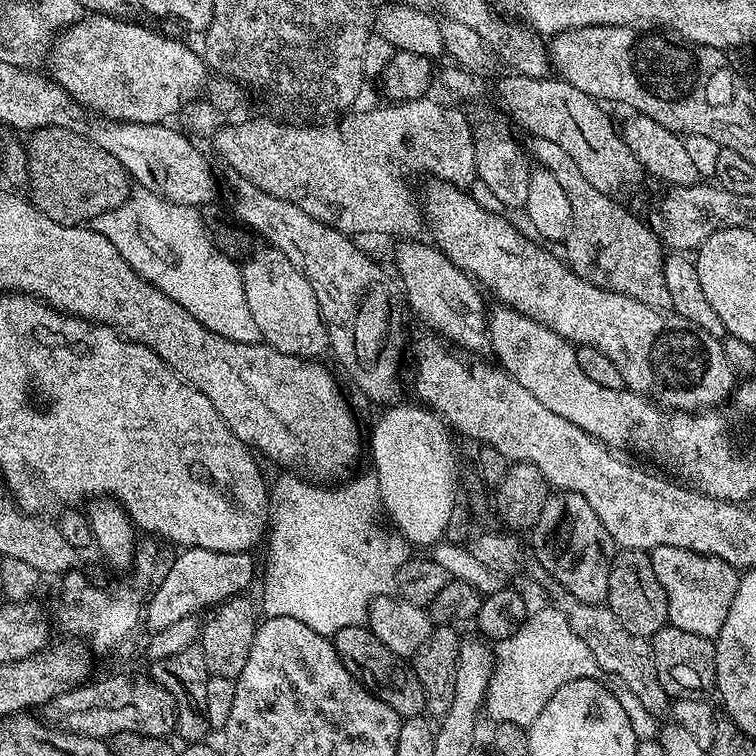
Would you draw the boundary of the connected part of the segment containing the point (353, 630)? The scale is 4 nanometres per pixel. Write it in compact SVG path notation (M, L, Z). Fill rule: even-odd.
M346 626L346 630L338 630L331 637L332 645L336 647L338 658L342 658L342 666L350 670L355 680L359 680L369 692L373 692L379 700L385 700L401 718L421 715L426 709L426 694L424 684L418 678L415 667L396 656L367 626Z

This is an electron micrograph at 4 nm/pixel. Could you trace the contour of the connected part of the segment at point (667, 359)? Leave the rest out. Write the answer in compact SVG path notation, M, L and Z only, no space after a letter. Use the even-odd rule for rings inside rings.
M433 179L431 183L424 196L422 192L422 211L427 227L430 232L432 228L436 235L435 247L467 276L485 289L488 287L503 307L534 318L534 322L554 330L554 334L566 338L573 346L585 344L602 350L602 354L618 366L627 391L637 392L662 408L674 412L702 412L725 403L731 397L737 387L738 376L727 361L717 337L706 334L706 330L694 326L694 322L671 311L651 308L629 296L586 282L565 261L563 264L554 253L539 248L535 239L521 233L512 220L503 220L502 215L483 209L472 197L471 191L448 184L445 180Z

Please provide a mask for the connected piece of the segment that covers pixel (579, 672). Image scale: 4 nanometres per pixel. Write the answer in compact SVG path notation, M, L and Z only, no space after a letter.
M547 606L541 612L533 611L528 621L510 638L499 641L494 648L492 678L488 683L488 697L483 711L492 722L514 722L514 726L531 728L534 718L542 714L546 702L575 680L597 680L616 693L622 687L617 676L611 676L590 654L590 646L570 630L570 622L555 606Z

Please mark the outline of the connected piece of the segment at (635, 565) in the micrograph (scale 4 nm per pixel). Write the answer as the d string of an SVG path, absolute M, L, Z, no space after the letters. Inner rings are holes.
M638 548L617 551L610 570L606 607L614 614L614 618L618 618L618 622L622 622L622 626L626 626L626 630L630 630L630 634L650 638L666 627L666 590L662 590L662 582L658 582L658 574L654 574L654 562L647 551Z

